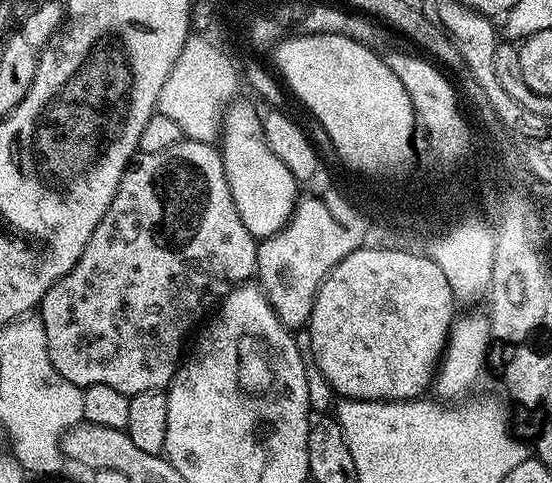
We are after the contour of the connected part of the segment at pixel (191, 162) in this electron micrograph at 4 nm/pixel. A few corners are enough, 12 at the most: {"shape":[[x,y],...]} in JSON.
{"shape":[[220,151],[125,169],[41,299],[83,390],[168,389],[254,279]]}

